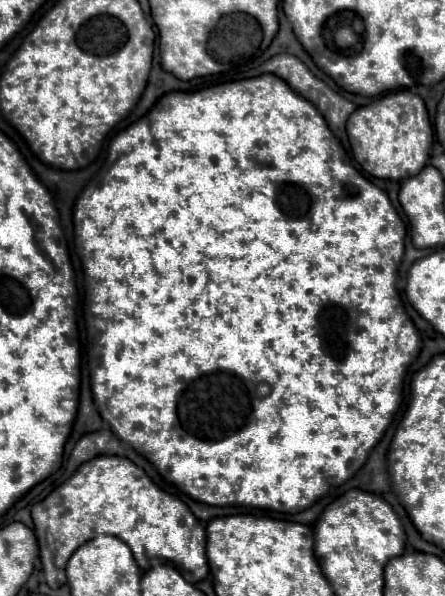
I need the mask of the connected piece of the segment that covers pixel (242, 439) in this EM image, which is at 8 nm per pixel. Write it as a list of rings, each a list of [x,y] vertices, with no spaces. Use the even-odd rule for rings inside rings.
[[[258,75],[252,79],[214,85],[202,89],[202,91],[196,91],[196,93],[174,91],[174,93],[164,95],[152,107],[152,111],[148,115],[144,115],[138,123],[130,125],[126,131],[122,131],[116,137],[116,141],[110,143],[106,171],[104,171],[102,181],[98,183],[98,187],[86,187],[80,195],[80,199],[76,201],[76,207],[74,207],[76,253],[80,255],[82,265],[84,265],[84,275],[86,275],[85,321],[89,338],[93,338],[90,343],[90,371],[94,371],[92,373],[94,403],[96,403],[102,419],[106,419],[112,425],[112,429],[124,443],[132,445],[144,457],[148,455],[148,461],[158,469],[158,473],[168,483],[174,483],[180,489],[184,487],[184,491],[200,503],[206,503],[206,505],[250,505],[250,507],[262,507],[262,509],[272,509],[272,511],[280,511],[280,513],[300,513],[300,511],[308,509],[314,501],[324,497],[332,487],[346,483],[366,463],[368,453],[380,441],[382,433],[388,429],[393,415],[398,412],[401,405],[404,405],[405,399],[402,394],[404,375],[406,375],[408,365],[416,359],[416,355],[420,351],[418,331],[416,331],[414,323],[408,319],[408,315],[400,303],[398,291],[396,291],[396,269],[398,269],[398,263],[404,253],[406,227],[402,225],[402,219],[396,213],[396,209],[392,207],[388,195],[380,187],[370,183],[366,177],[362,177],[362,173],[352,163],[349,163],[348,159],[344,159],[344,154],[343,147],[334,137],[334,133],[328,129],[324,117],[318,113],[318,109],[314,105],[310,105],[310,101],[306,101],[302,95],[294,93],[280,77]],[[260,383],[266,383],[270,387],[270,393],[264,397],[258,395]]]

